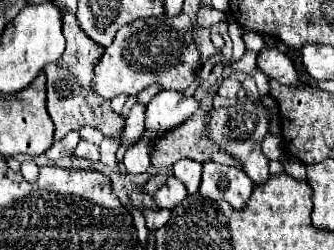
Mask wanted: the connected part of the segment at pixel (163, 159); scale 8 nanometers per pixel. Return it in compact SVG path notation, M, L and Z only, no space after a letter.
M201 109L183 125L157 141L157 149L153 153L153 165L157 169L169 169L179 159L193 159L199 163L215 161L241 167L233 157L229 157L223 149L219 149L205 137L205 111Z

